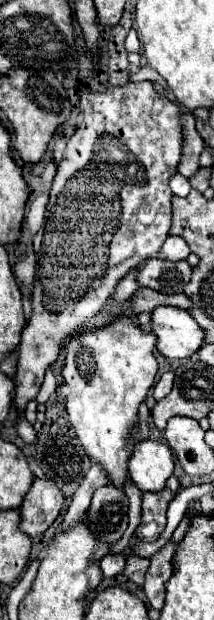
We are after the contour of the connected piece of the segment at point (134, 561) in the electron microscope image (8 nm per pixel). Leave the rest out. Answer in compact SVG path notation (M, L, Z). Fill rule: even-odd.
M131 554L131 556L127 558L125 568L123 568L123 576L127 576L133 584L141 586L147 568L149 568L149 560L147 560L147 558L139 558L139 556Z

